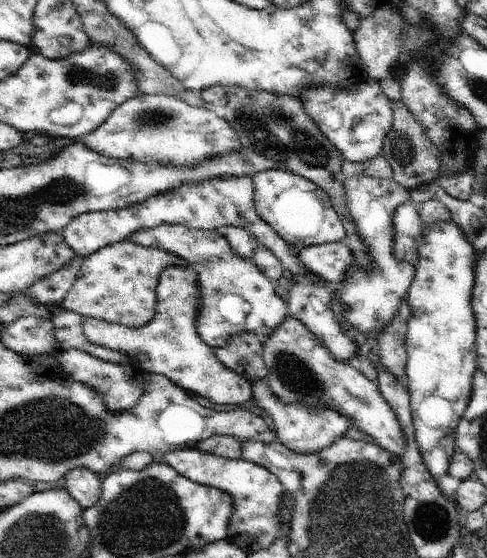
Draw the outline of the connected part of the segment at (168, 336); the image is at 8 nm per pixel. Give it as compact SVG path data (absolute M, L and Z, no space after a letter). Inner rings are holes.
M169 266L161 272L157 285L156 315L145 326L129 327L99 318L83 317L83 334L95 346L103 346L137 360L143 371L163 374L188 392L195 392L219 404L242 403L252 399L251 383L217 358L214 348L201 340L197 332L197 314L201 310L199 277L193 267Z

